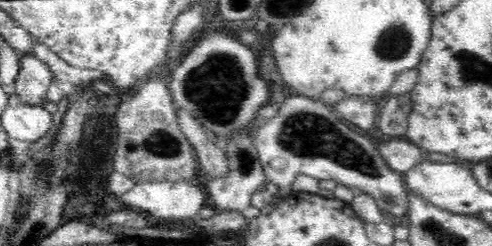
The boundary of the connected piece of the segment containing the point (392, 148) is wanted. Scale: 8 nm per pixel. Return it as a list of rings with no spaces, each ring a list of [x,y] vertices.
[[[393,139],[380,145],[380,156],[390,167],[390,170],[398,174],[406,173],[423,161],[426,151],[417,147],[406,139]]]

